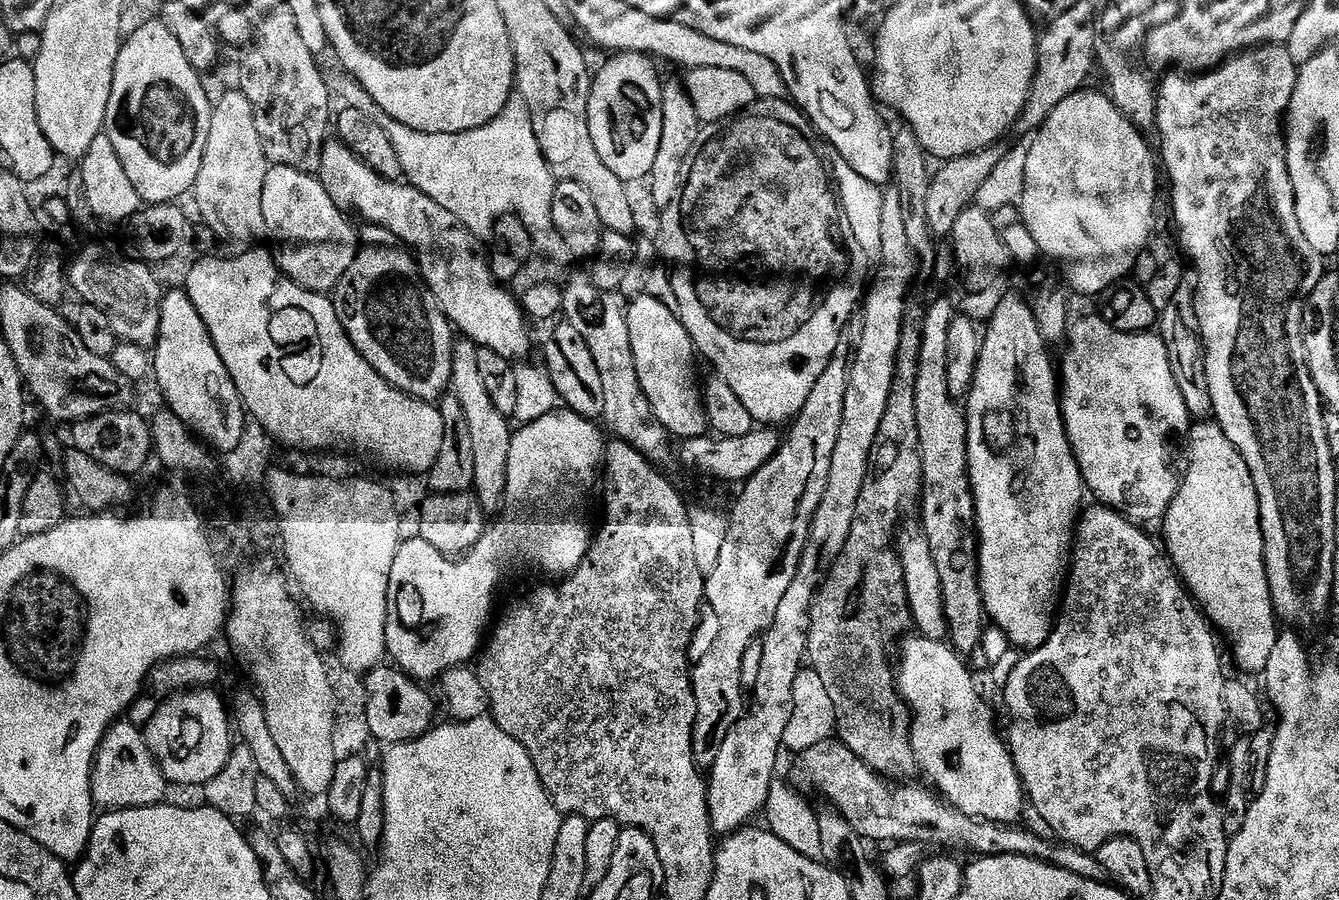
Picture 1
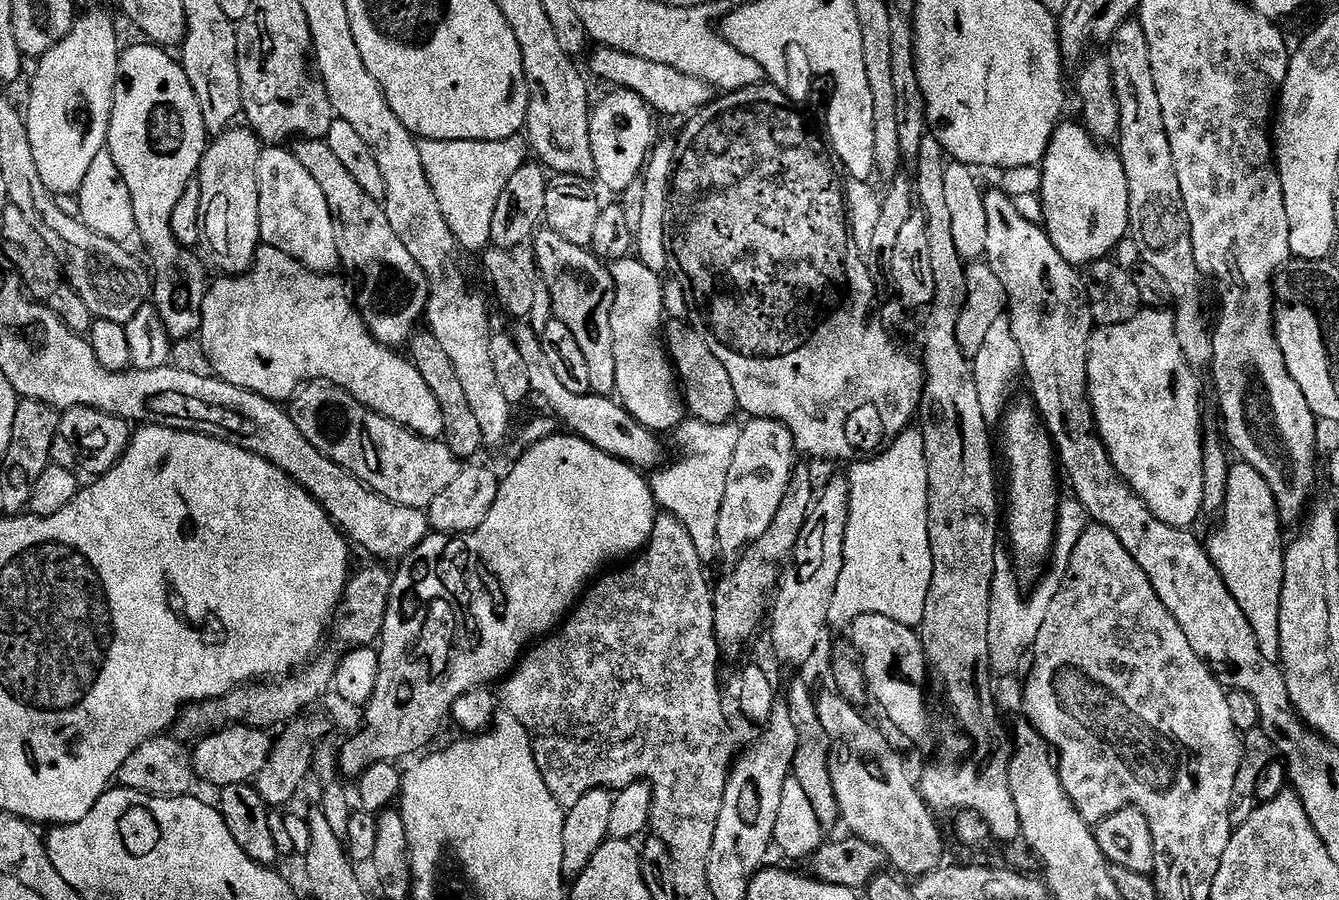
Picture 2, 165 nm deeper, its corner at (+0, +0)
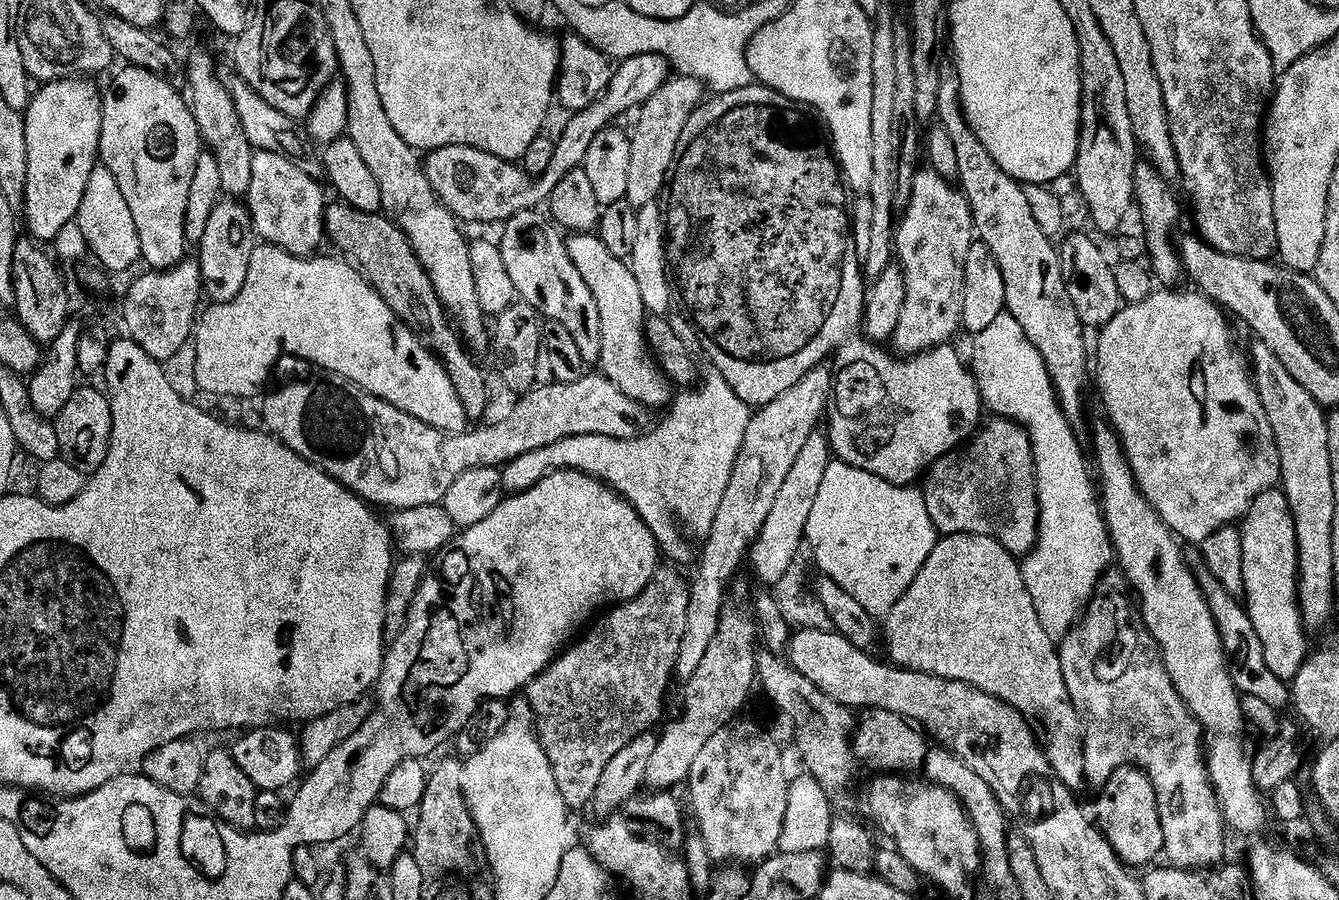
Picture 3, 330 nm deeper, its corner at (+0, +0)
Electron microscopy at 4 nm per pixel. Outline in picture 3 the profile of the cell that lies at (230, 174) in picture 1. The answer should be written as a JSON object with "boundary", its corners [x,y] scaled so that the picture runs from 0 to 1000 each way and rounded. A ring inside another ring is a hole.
{"boundary":[[[176,220],[165,221],[157,238],[154,261],[148,273],[151,320],[158,338],[171,338],[175,336],[175,331],[178,331],[178,327],[181,327],[184,309],[187,304],[188,280],[192,274],[193,263],[188,251],[188,238],[184,226]]]}

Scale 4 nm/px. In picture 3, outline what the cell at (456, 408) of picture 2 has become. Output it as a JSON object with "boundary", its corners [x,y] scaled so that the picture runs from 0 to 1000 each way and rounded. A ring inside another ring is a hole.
{"boundary":[[[256,224],[250,226],[246,226],[242,233],[242,256],[246,271],[248,267],[252,276],[250,279],[269,299],[288,340],[294,344],[301,360],[310,366],[320,390],[328,396],[336,416],[336,424],[339,424],[342,447],[345,447],[345,456],[348,456],[350,468],[361,468],[364,458],[364,422],[355,401],[358,399],[350,390],[343,368],[336,359],[335,343],[327,331],[320,301],[315,296],[312,282],[309,282],[309,273],[306,273],[302,257],[289,239],[269,236]]]}

